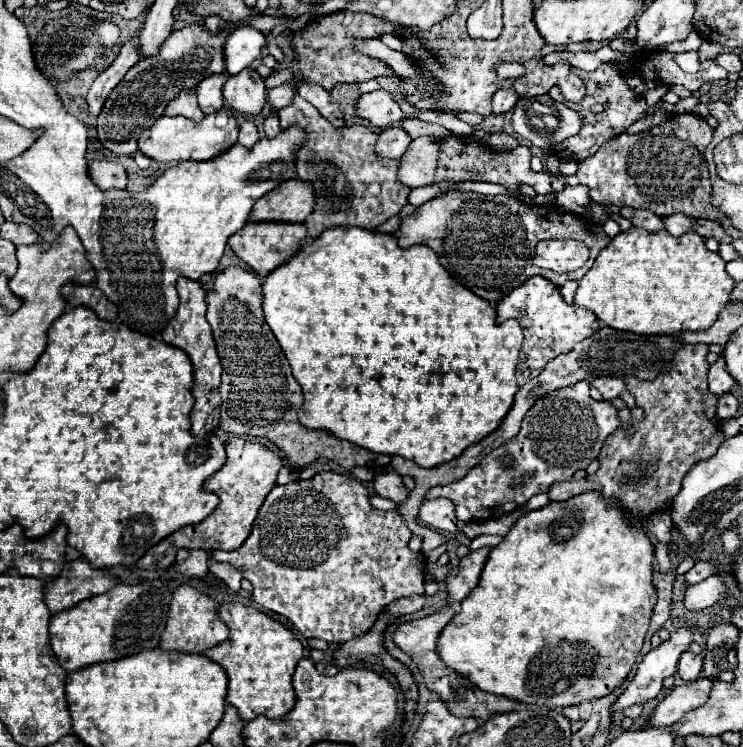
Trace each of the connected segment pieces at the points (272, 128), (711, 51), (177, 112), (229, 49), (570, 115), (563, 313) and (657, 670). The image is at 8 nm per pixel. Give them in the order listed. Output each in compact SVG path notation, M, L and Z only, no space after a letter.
M271 114L269 118L265 118L265 124L263 124L263 130L265 130L265 136L271 140L273 136L277 136L281 132L279 128L279 118L277 114Z
M703 40L703 44L701 44L701 48L699 48L699 62L705 62L707 58L715 58L719 52L721 52L723 48L719 46L719 44L715 44L715 42L707 42L707 40Z
M195 92L193 94L181 94L173 102L169 102L169 106L165 108L165 116L185 116L189 120L201 122L203 120L203 112L197 106Z
M243 26L233 30L225 44L223 44L223 54L225 54L225 72L237 74L243 68L247 68L251 62L261 58L261 48L265 46L265 34L251 28Z
M549 94L533 96L533 98L521 98L513 108L513 128L521 138L527 138L533 146L539 146L541 150L553 148L555 144L563 142L565 138L575 136L581 130L581 116L567 108L563 102L553 100Z
M533 276L531 280L525 280L525 284L517 286L497 302L497 324L503 324L509 318L517 320L523 328L525 342L521 350L525 352L527 366L535 374L541 372L545 364L555 356L573 350L577 342L593 336L601 326L593 312L581 306L565 304L559 294L559 288L553 286L549 280L545 280L543 276Z
M679 628L671 634L671 640L663 642L661 646L653 648L643 662L637 668L635 678L627 686L627 690L617 698L613 704L613 712L633 706L633 704L645 704L651 698L655 698L663 688L663 678L673 676L677 670L679 656L689 648L693 642L693 630L691 628Z

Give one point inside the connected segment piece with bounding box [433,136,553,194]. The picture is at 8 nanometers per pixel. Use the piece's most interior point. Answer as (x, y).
(462, 158)

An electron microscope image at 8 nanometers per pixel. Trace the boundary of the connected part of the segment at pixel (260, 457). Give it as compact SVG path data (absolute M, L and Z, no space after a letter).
M231 438L225 444L227 462L219 472L215 472L209 480L205 480L203 488L215 496L219 496L217 508L195 526L185 526L153 548L137 562L141 570L165 570L175 562L175 556L181 548L219 548L219 550L237 550L247 540L251 532L251 524L261 508L265 496L271 492L277 480L277 472L283 466L279 456L261 446L259 442L249 442L241 438Z

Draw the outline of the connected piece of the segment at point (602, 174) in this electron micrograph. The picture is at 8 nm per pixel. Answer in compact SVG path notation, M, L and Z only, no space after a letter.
M675 114L665 124L659 124L647 132L619 134L607 140L595 156L579 164L579 170L577 170L579 184L585 184L589 188L589 198L599 204L641 208L661 218L681 212L691 218L709 218L727 226L725 216L711 206L711 182L709 182L707 162L703 156L707 144L711 142L711 136L713 136L713 128L709 128L709 124L697 114Z

